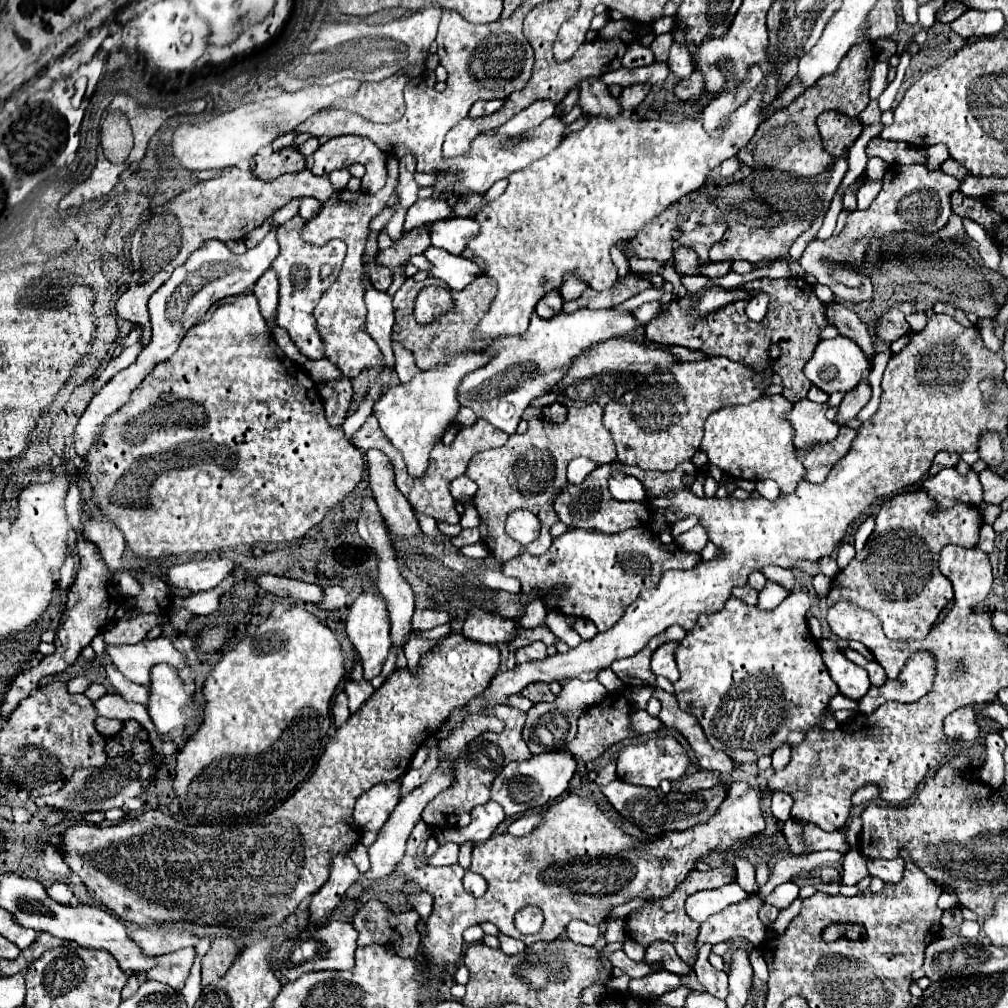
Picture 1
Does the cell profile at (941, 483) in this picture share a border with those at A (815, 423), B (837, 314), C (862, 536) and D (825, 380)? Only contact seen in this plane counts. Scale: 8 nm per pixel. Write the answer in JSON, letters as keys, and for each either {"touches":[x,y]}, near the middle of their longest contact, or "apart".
{"A":"apart","B":"apart","C":"apart","D":"apart"}

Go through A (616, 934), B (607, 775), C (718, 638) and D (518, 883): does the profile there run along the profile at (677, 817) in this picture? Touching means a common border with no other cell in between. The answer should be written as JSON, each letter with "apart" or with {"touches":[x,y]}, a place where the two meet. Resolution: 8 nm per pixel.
{"A":"apart","B":{"touches":[609,783]},"C":"apart","D":{"touches":[702,822]}}

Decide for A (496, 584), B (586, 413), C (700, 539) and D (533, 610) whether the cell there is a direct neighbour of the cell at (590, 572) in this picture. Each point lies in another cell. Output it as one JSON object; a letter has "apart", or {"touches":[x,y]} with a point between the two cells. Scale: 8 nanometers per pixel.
{"A":{"touches":[514,577]},"B":{"touches":[543,551]},"C":{"touches":[685,550]},"D":{"touches":[543,602]}}

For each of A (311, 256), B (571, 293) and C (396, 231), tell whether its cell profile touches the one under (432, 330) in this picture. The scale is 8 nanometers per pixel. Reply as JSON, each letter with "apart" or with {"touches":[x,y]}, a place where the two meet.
{"A":"apart","B":"apart","C":"apart"}

